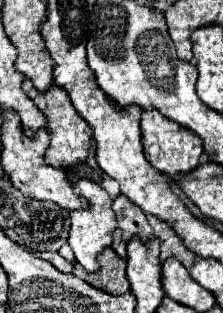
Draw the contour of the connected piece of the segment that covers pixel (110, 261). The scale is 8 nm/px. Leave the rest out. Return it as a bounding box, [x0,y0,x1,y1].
[73,248,131,294]

